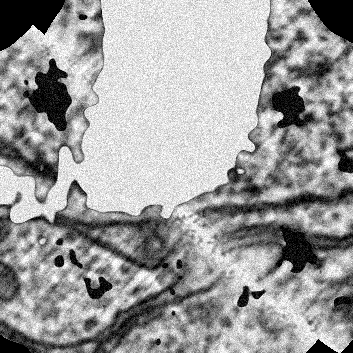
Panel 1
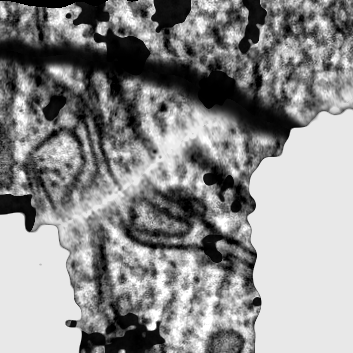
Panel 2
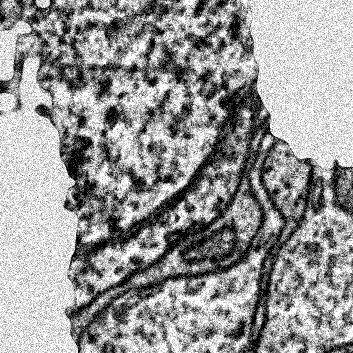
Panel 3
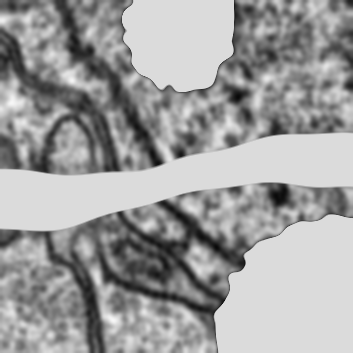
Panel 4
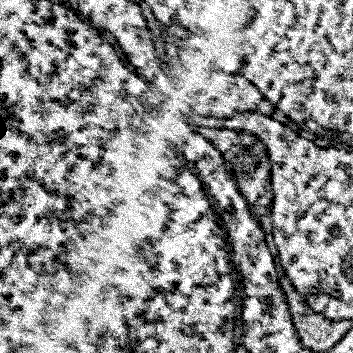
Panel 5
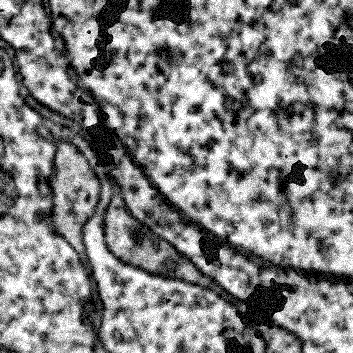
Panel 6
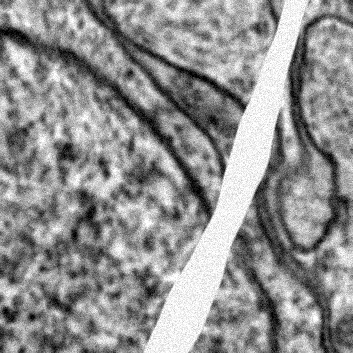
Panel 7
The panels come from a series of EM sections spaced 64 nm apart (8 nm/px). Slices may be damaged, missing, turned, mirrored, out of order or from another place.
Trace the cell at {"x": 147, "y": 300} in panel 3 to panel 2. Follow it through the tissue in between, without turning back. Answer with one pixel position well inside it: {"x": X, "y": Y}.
{"x": 216, "y": 318}

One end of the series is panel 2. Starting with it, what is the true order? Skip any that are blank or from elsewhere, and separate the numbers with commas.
2, 3, 4, 7, 6, 5, 1

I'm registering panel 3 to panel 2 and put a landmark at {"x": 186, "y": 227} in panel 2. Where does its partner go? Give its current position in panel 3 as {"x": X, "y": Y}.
{"x": 183, "y": 255}

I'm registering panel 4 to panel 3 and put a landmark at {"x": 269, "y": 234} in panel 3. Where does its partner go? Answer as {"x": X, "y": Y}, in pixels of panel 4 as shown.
{"x": 83, "y": 255}

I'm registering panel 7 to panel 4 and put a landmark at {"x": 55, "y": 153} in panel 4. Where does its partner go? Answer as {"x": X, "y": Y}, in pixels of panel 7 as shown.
{"x": 326, "y": 217}

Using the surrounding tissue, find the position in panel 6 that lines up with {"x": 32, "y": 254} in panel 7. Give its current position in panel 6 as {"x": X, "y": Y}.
{"x": 284, "y": 65}

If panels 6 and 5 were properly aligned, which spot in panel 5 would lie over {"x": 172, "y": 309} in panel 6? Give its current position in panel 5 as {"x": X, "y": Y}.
{"x": 301, "y": 213}

